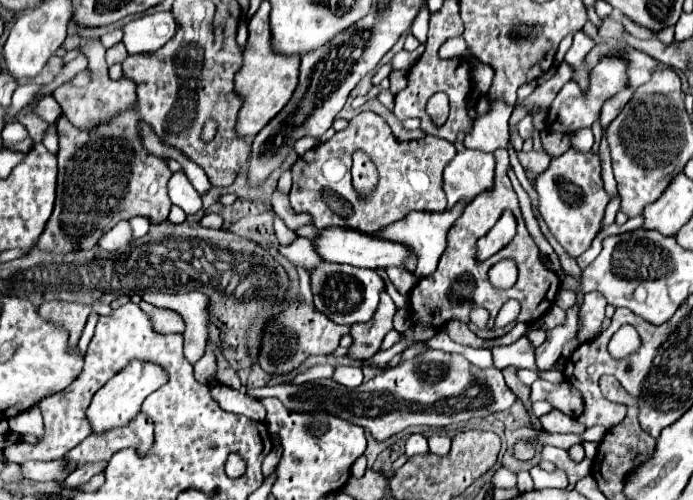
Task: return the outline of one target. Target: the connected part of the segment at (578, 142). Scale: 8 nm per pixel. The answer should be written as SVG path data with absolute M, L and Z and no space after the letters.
M591 128L578 130L572 135L572 149L580 152L588 152L594 144L594 136Z

